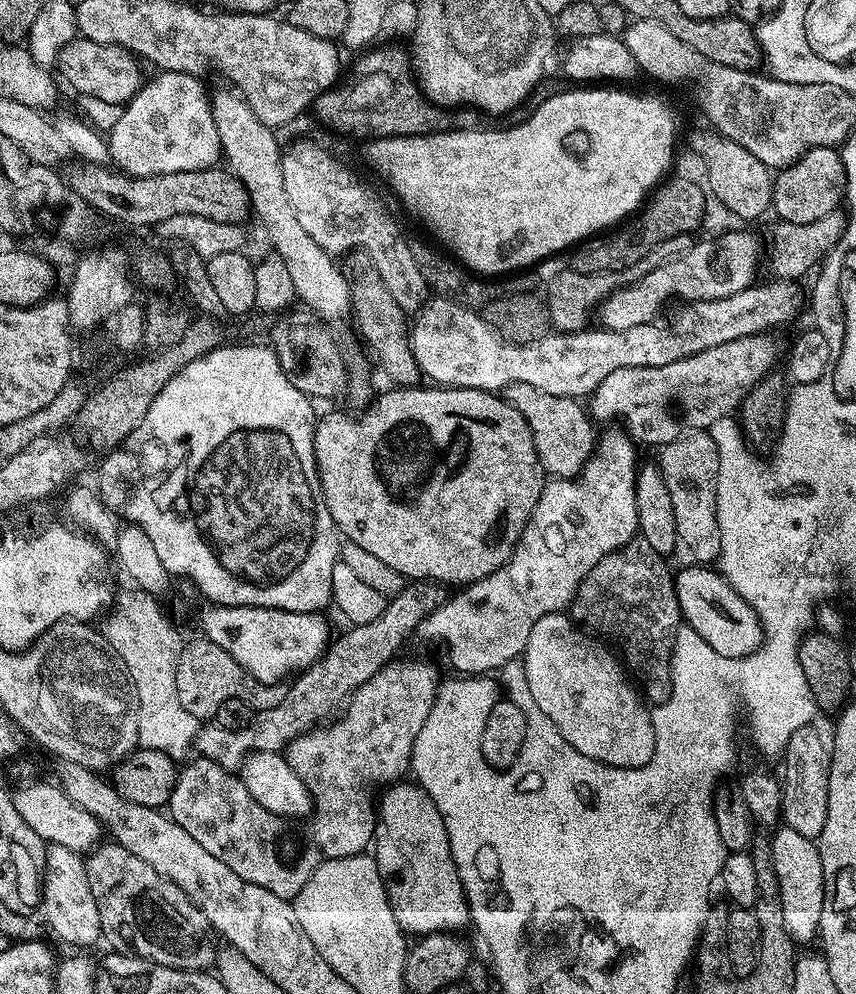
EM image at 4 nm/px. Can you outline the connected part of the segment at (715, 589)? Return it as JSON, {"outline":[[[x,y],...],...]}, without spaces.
{"outline":[[[693,564],[676,572],[673,584],[678,598],[681,617],[685,623],[702,638],[704,644],[712,646],[716,653],[723,657],[746,657],[760,648],[764,640],[764,631],[761,630],[760,617],[756,611],[734,590],[717,569],[707,565]]]}

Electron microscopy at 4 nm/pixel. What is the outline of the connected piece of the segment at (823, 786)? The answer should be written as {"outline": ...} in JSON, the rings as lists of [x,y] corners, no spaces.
{"outline":[[[815,727],[799,728],[790,734],[790,742],[782,753],[784,760],[784,776],[782,787],[784,789],[784,807],[782,809],[783,823],[792,830],[798,830],[806,838],[815,841],[822,834],[822,826],[826,826],[826,806],[828,805],[828,779],[830,778],[830,748],[818,733]]]}

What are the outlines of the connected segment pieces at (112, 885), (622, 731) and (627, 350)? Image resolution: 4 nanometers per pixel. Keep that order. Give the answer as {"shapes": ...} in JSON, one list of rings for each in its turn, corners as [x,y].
{"shapes":[[[[115,842],[101,843],[88,852],[85,870],[89,876],[94,903],[98,906],[101,926],[107,935],[117,936],[122,943],[132,947],[129,949],[134,950],[135,955],[162,966],[187,972],[203,972],[215,965],[218,944],[212,941],[214,932],[205,914],[169,878],[164,878],[153,867],[142,862],[141,858],[136,858]]],[[[555,612],[534,622],[522,661],[538,710],[542,710],[542,714],[546,714],[546,718],[558,726],[558,734],[562,734],[562,738],[566,738],[566,742],[570,742],[578,754],[586,754],[586,758],[594,758],[594,762],[615,768],[641,768],[650,762],[654,754],[654,726],[649,705],[642,699],[637,685],[630,679],[625,665],[611,647],[581,630],[567,615]]],[[[774,278],[771,280],[772,282],[762,286],[759,286],[759,284],[753,284],[752,286],[747,287],[746,290],[728,295],[724,299],[703,301],[699,307],[692,304],[681,305],[680,309],[675,312],[674,319],[666,324],[660,325],[660,322],[653,322],[651,324],[643,324],[642,326],[632,326],[629,328],[629,330],[620,331],[610,331],[608,329],[601,328],[594,328],[594,330],[590,330],[591,328],[583,328],[580,329],[579,332],[549,332],[538,342],[534,342],[533,344],[509,344],[508,341],[503,340],[503,338],[497,334],[496,331],[491,328],[488,323],[486,323],[486,321],[484,321],[484,317],[479,311],[473,310],[471,307],[458,304],[455,300],[449,300],[447,298],[432,298],[429,299],[427,303],[425,303],[423,307],[421,307],[419,311],[415,313],[414,319],[416,319],[416,321],[414,319],[411,321],[410,339],[412,342],[412,353],[418,362],[421,373],[423,373],[427,379],[429,376],[429,378],[432,379],[429,381],[436,386],[447,386],[449,388],[477,388],[483,392],[499,393],[501,390],[508,389],[508,387],[510,387],[512,384],[525,384],[526,386],[534,386],[534,390],[540,390],[542,394],[554,394],[555,397],[570,397],[572,399],[584,398],[591,395],[591,392],[593,392],[598,385],[600,385],[602,379],[606,378],[608,374],[612,374],[614,370],[637,368],[638,366],[666,365],[669,362],[681,360],[683,357],[692,356],[694,353],[701,352],[704,349],[710,349],[714,346],[724,345],[726,342],[736,341],[740,337],[757,336],[767,333],[766,330],[776,327],[777,324],[784,324],[790,321],[791,318],[797,314],[803,302],[805,305],[805,291],[803,294],[801,288],[798,286],[800,284],[795,279]]]]}

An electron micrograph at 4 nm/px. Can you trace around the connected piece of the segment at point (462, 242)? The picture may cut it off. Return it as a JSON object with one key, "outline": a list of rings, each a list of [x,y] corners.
{"outline":[[[576,86],[573,92],[560,92],[549,100],[544,100],[532,112],[529,120],[516,124],[513,128],[458,128],[454,132],[439,132],[429,136],[382,136],[371,141],[364,156],[368,164],[388,180],[396,196],[437,236],[435,239],[463,267],[488,278],[500,278],[503,272],[516,274],[528,270],[531,264],[560,252],[563,248],[571,249],[597,234],[604,234],[607,228],[615,226],[628,215],[639,213],[642,205],[649,199],[650,193],[665,179],[668,167],[672,164],[672,147],[676,144],[676,116],[672,108],[660,96],[643,96],[640,92],[623,92],[620,86]]]}

